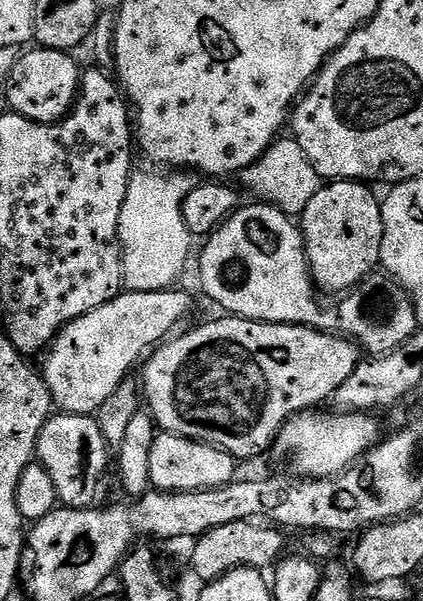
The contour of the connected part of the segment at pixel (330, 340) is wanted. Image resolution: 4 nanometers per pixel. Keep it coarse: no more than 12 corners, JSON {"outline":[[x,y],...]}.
{"outline":[[221,318],[158,346],[162,432],[238,461],[363,358],[316,327]]}

